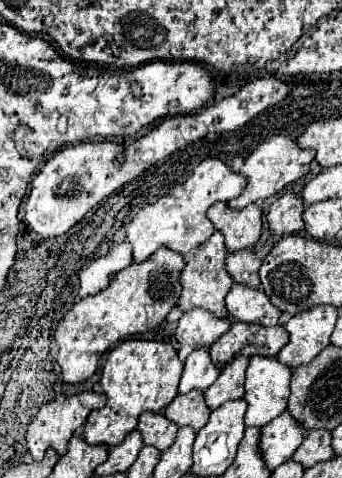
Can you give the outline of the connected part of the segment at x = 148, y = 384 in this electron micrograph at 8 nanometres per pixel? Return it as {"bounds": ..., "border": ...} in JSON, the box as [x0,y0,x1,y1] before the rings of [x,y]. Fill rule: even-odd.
{"bounds":[83,339,183,447],"border":[[[143,339],[121,341],[115,349],[109,351],[99,379],[101,389],[107,397],[107,405],[103,409],[91,411],[85,423],[83,439],[89,445],[107,445],[107,447],[119,445],[127,433],[135,431],[137,419],[143,411],[161,413],[177,397],[181,371],[183,363],[179,361],[173,345]]]}

